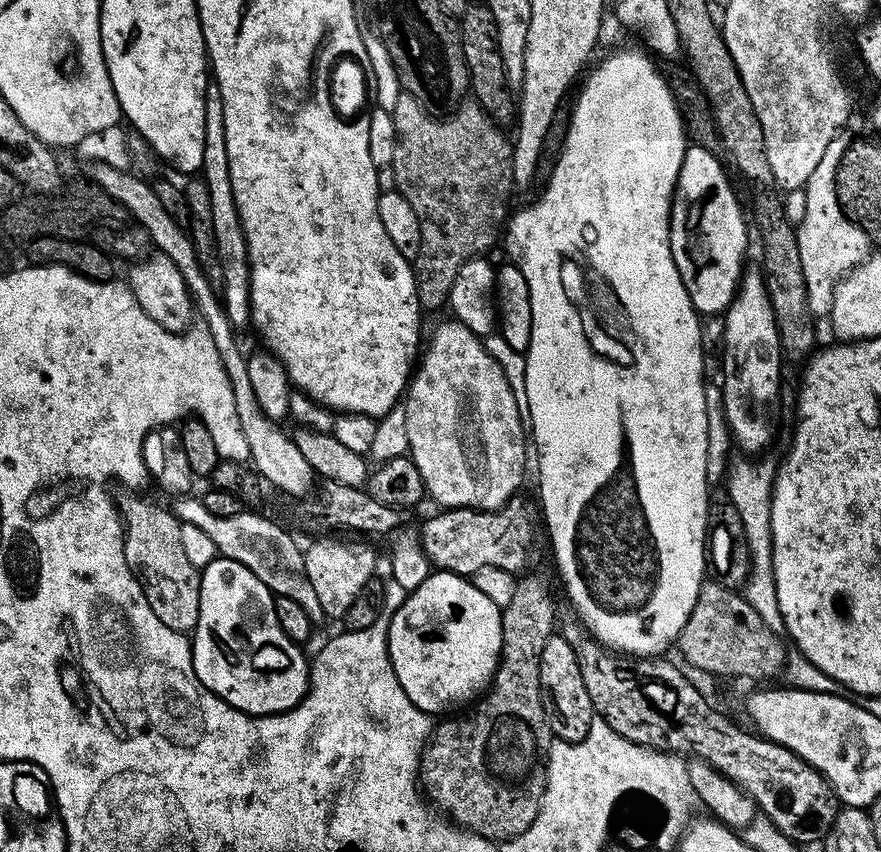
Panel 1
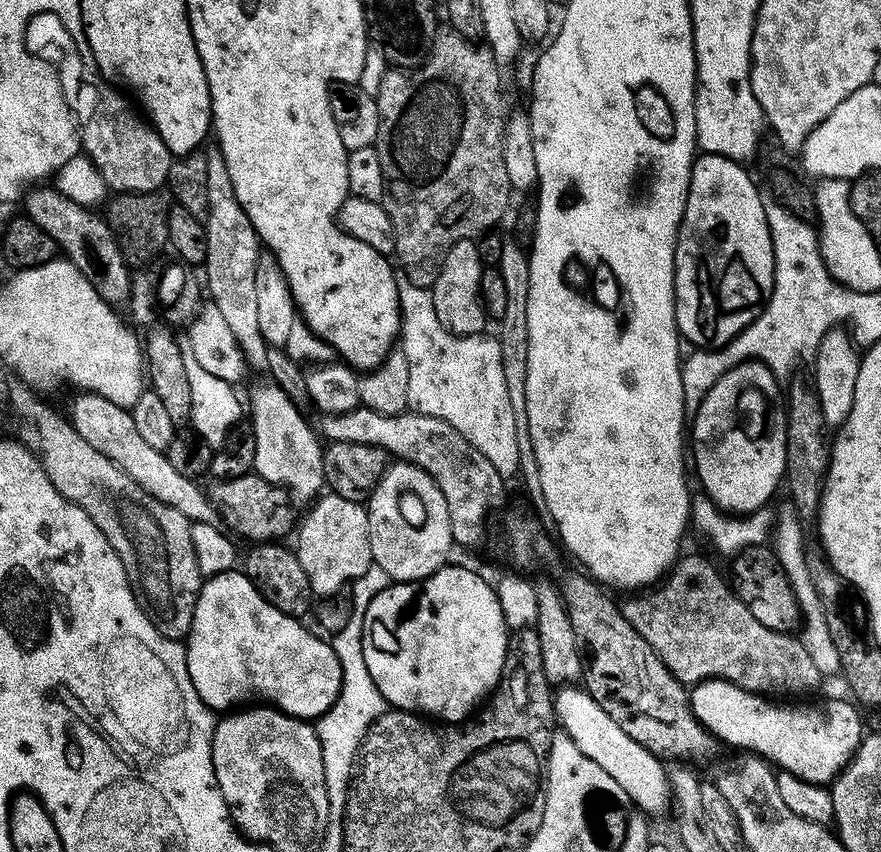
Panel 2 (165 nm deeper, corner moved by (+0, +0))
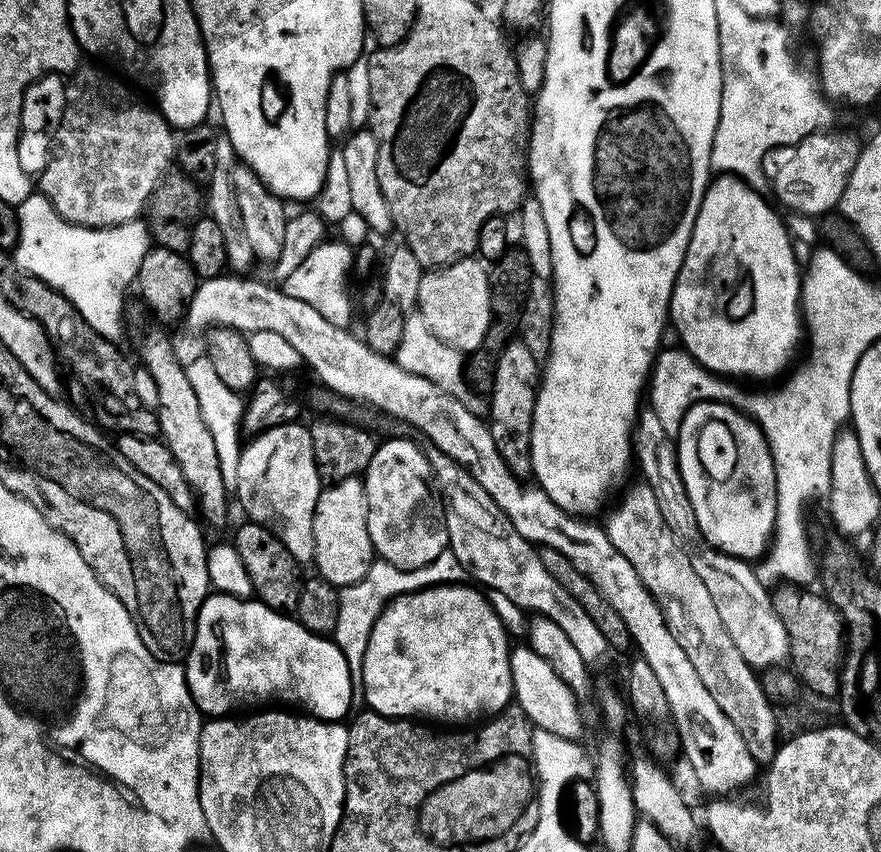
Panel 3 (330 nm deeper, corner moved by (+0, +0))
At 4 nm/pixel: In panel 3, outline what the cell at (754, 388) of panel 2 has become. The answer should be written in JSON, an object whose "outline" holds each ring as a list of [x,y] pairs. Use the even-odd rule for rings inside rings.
{"outline":[[[704,400],[701,404],[691,404],[688,407],[688,412],[680,423],[680,432],[674,437],[674,443],[676,446],[676,465],[680,471],[686,494],[689,496],[695,526],[698,529],[699,535],[703,538],[705,536],[713,544],[711,547],[715,551],[736,556],[740,560],[752,562],[757,558],[763,557],[770,541],[773,539],[776,527],[776,471],[774,470],[774,462],[770,454],[770,446],[766,442],[762,430],[756,425],[756,421],[751,416],[746,416],[744,413],[739,412],[737,408],[732,408],[729,404],[719,404],[718,402]]]}

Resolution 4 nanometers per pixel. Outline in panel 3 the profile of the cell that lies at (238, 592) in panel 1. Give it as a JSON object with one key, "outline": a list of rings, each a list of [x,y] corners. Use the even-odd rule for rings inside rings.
{"outline":[[[209,594],[196,619],[196,637],[186,657],[188,689],[201,713],[224,718],[235,708],[247,704],[264,706],[267,700],[281,700],[281,705],[301,704],[305,713],[318,720],[343,721],[349,715],[354,685],[342,650],[327,636],[316,636],[291,615],[275,612],[255,598]]]}

